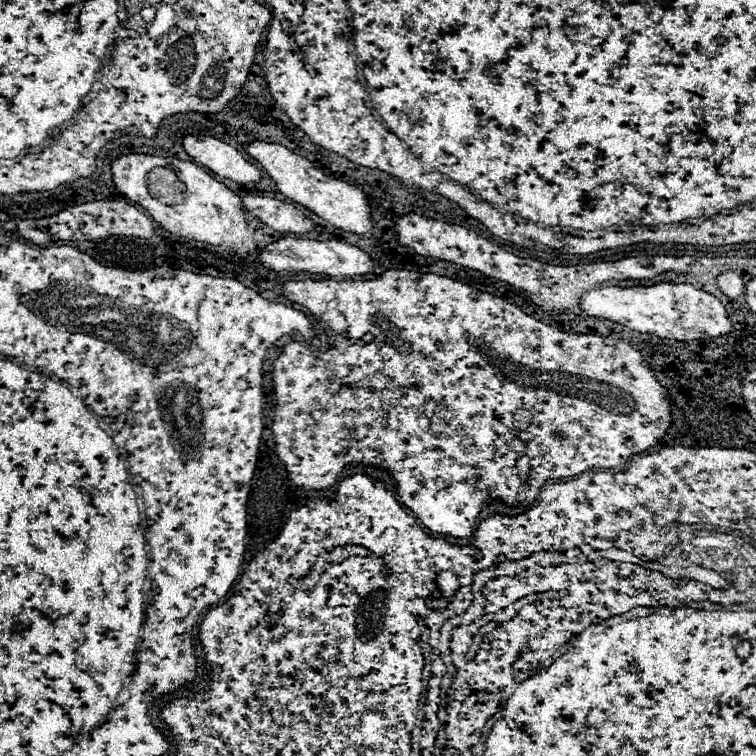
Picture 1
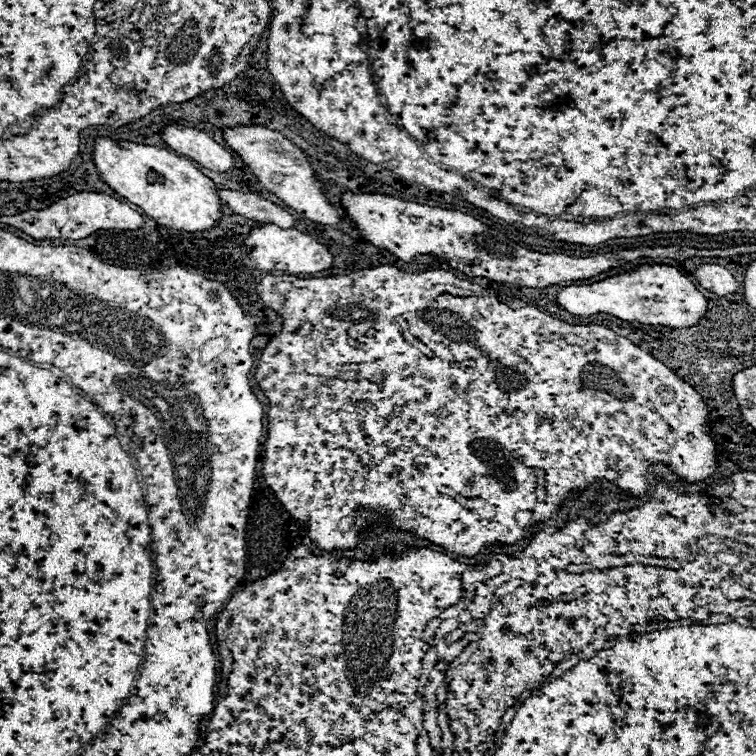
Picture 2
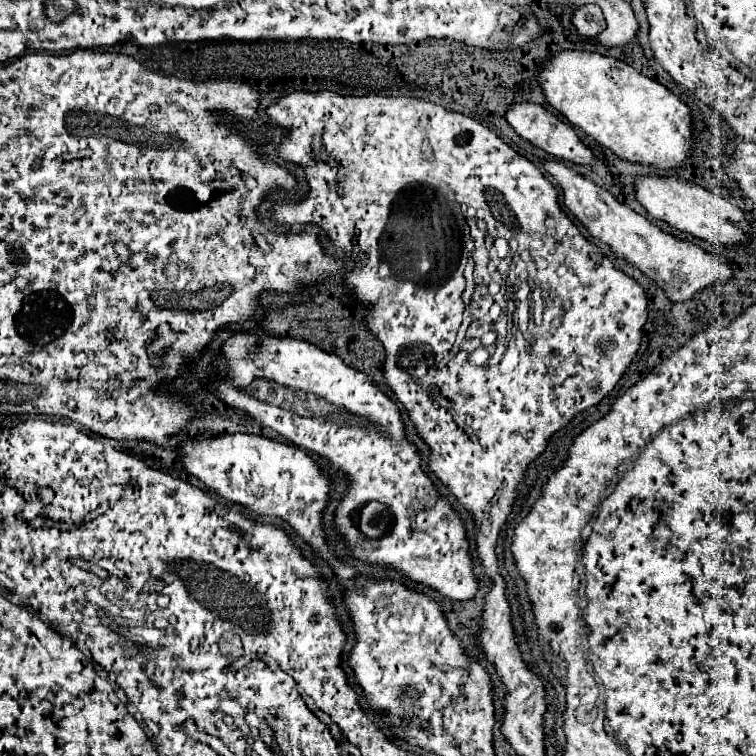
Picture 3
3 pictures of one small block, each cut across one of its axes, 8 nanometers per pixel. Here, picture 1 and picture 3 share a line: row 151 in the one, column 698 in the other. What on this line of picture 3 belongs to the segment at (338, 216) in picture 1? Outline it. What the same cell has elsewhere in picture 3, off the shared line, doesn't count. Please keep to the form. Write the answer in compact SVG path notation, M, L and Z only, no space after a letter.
M550 158L544 160L544 168L560 184L566 208L588 228L588 232L594 238L610 244L614 256L628 260L646 276L650 276L668 294L672 302L690 300L704 286L712 286L716 282L726 282L732 278L732 270L726 262L716 262L712 254L704 252L690 240L664 232L646 216L620 204L608 190L598 186L590 178L578 174L572 166L566 166L564 162Z

